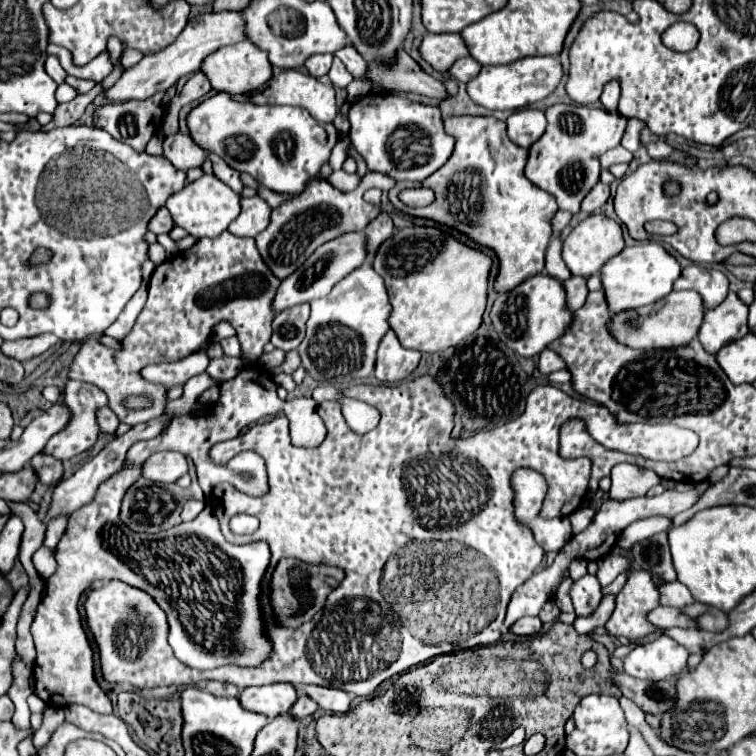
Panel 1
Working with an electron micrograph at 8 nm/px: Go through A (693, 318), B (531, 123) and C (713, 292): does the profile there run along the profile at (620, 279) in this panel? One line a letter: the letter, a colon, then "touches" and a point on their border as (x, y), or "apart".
A: touches (642, 306)
B: apart
C: touches (676, 279)

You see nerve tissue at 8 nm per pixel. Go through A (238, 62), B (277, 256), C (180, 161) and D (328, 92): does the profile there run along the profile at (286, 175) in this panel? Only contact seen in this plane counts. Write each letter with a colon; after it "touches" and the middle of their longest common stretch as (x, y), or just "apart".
A: touches (225, 92)
B: touches (305, 188)
C: touches (195, 142)
D: touches (283, 105)

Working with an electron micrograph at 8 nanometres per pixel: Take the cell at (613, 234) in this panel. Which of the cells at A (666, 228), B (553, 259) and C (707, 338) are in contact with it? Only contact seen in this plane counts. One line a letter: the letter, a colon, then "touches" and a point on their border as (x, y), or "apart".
A: apart
B: touches (563, 260)
C: apart

